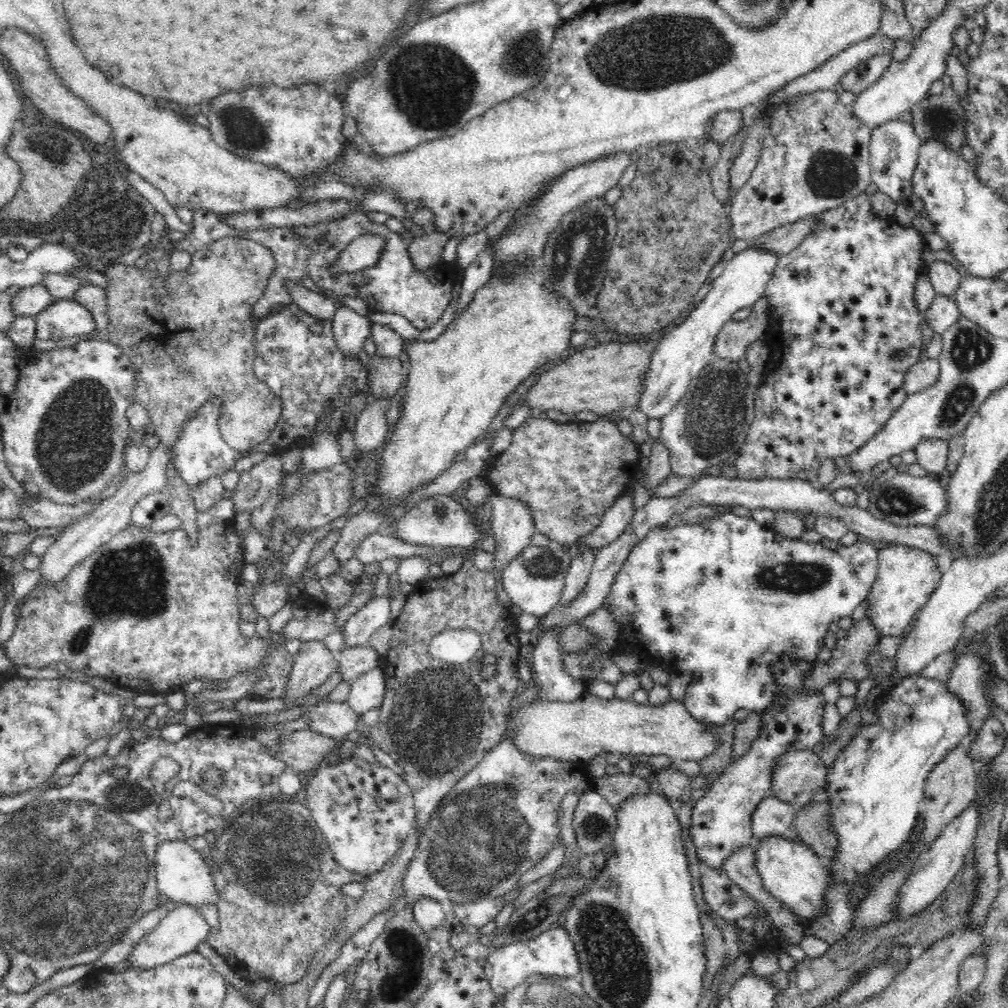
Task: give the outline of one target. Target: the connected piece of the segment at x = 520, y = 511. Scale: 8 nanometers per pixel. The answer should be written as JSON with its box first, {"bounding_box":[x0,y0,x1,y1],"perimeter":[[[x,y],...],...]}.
{"bounding_box":[490,490,535,568],"perimeter":[[[494,490],[491,498],[490,534],[500,546],[494,555],[496,568],[506,568],[525,547],[532,544],[535,523],[530,508],[516,498],[505,498]]]}

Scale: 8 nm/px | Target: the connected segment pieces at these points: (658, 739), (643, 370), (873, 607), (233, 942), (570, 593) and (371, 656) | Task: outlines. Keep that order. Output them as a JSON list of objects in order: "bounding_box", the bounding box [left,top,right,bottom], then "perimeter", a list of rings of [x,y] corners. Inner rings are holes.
[{"bounding_box":[507,692,718,764],"perimeter":[[[587,692],[574,702],[534,700],[507,718],[512,727],[512,739],[518,749],[533,758],[583,761],[586,764],[600,752],[612,754],[664,754],[672,760],[700,761],[718,748],[716,730],[708,731],[696,720],[683,701],[670,699],[660,706],[636,704],[631,698],[604,699]]]},{"bounding_box":[524,341,656,415],"perimeter":[[[656,341],[601,344],[573,351],[562,364],[544,373],[525,394],[524,405],[536,415],[546,410],[560,410],[568,415],[589,410],[598,415],[628,412],[638,407],[644,376],[648,374]]]},{"bounding_box":[866,544,941,636],"perimeter":[[[893,544],[882,548],[878,552],[878,559],[877,577],[868,594],[866,616],[869,616],[882,636],[900,636],[941,581],[940,568],[935,556],[905,545]]]},{"bounding_box":[205,802,368,986],"perimeter":[[[260,802],[254,809],[250,809],[250,812],[245,812],[244,816],[232,828],[230,826],[226,828],[225,826],[217,833],[216,841],[207,849],[206,860],[213,872],[217,871],[217,869],[222,871],[226,886],[217,902],[219,928],[211,928],[205,941],[216,950],[218,955],[224,958],[224,961],[227,962],[236,975],[250,983],[268,979],[284,986],[300,981],[312,967],[316,954],[320,952],[321,948],[324,948],[324,944],[328,940],[332,940],[334,934],[340,932],[340,926],[342,926],[347,912],[346,900],[342,897],[342,886],[348,884],[348,882],[364,882],[368,878],[368,876],[363,876],[363,874],[350,872],[336,862],[332,849],[328,846],[327,840],[323,837],[316,821],[312,818],[310,809],[304,802],[272,802],[272,804],[266,804],[266,806]],[[258,806],[262,806],[262,816],[260,816],[260,812],[256,812]]]},{"bounding_box":[559,547,596,606],"perimeter":[[[581,547],[581,552],[572,559],[570,569],[565,576],[565,583],[559,604],[568,606],[570,602],[574,602],[583,588],[588,584],[593,564],[596,560],[594,550]]]},{"bounding_box":[338,644,382,684],"perimeter":[[[370,644],[347,647],[338,655],[339,671],[342,680],[352,684],[357,676],[378,666],[382,656]]]}]

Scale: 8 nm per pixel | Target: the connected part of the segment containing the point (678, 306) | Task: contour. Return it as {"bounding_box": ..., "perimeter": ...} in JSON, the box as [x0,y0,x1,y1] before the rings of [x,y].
{"bounding_box":[597,143,733,334],"perimeter":[[[660,143],[653,148],[646,149],[640,153],[640,158],[636,161],[637,171],[633,181],[628,185],[628,188],[622,190],[619,199],[613,205],[615,217],[617,220],[617,233],[612,241],[611,251],[609,252],[606,277],[604,285],[601,288],[597,300],[597,308],[599,309],[598,318],[602,320],[607,329],[612,329],[620,334],[648,334],[657,330],[668,329],[670,322],[678,319],[682,314],[685,314],[686,308],[690,306],[694,296],[708,280],[710,270],[714,264],[731,254],[733,243],[733,235],[730,231],[731,219],[728,213],[728,206],[722,204],[713,193],[711,176],[709,175],[710,168],[703,164],[703,159],[698,157],[696,152],[693,152],[681,143]]]}

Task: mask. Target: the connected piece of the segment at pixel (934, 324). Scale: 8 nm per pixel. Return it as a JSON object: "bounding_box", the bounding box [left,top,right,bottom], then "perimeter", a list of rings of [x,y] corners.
{"bounding_box":[923,294,961,335],"perimeter":[[[937,294],[923,316],[931,329],[936,334],[942,335],[948,328],[952,328],[952,325],[956,324],[956,321],[961,317],[955,301],[955,294],[950,294],[950,296]]]}

